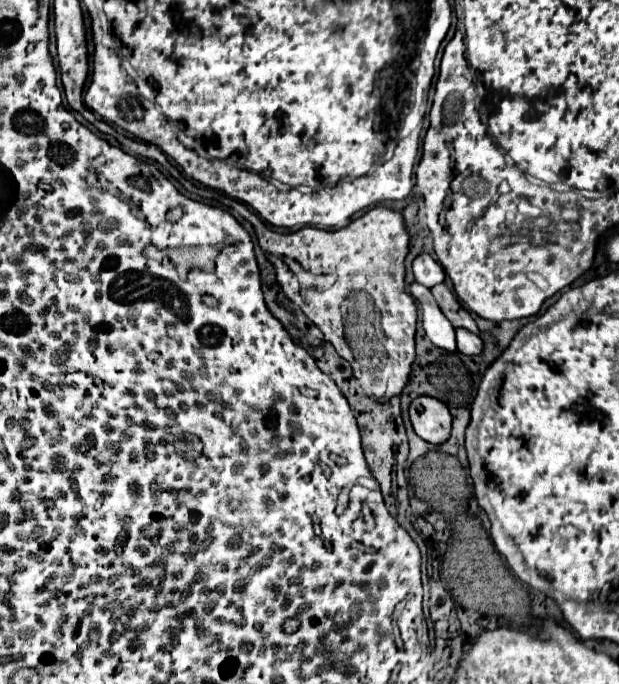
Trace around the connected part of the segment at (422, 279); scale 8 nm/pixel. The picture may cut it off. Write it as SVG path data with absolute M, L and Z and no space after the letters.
M420 253L412 261L412 271L414 271L414 279L418 283L422 283L424 287L432 287L432 285L444 281L442 267L428 253Z

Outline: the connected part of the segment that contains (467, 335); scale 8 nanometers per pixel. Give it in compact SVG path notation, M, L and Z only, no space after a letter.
M462 327L456 329L456 345L458 345L458 351L464 355L476 355L482 351L480 337L470 331L464 331Z

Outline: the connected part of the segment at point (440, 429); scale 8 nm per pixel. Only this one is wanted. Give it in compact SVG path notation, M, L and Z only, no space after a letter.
M422 395L410 403L410 421L414 431L428 443L444 443L450 435L450 411L430 395Z

